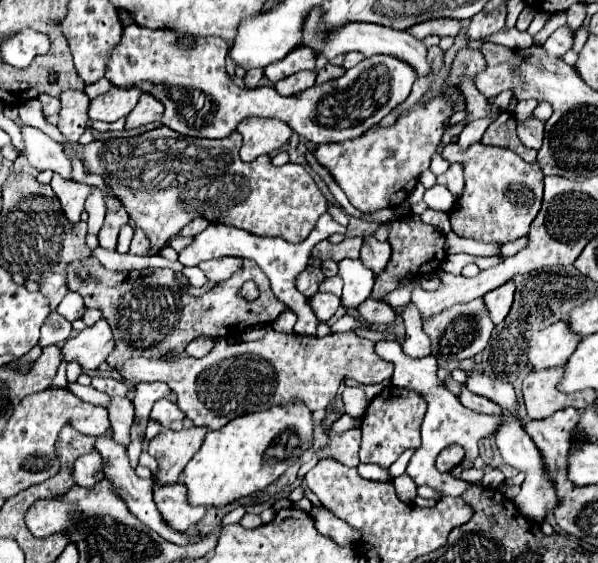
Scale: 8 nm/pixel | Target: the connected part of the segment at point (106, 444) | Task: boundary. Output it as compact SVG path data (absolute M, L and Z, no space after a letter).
M102 434L102 436L96 438L96 450L100 452L100 456L102 456L102 460L104 460L104 476L106 476L106 480L110 480L114 492L126 502L126 506L130 508L130 512L132 512L142 524L146 524L148 528L152 528L154 532L158 532L164 540L174 542L174 544L178 544L178 546L188 546L188 544L194 544L194 542L200 542L200 540L202 540L202 538L188 538L188 536L184 536L184 534L180 534L180 532L174 532L172 528L166 528L166 524L162 524L162 516L158 516L158 510L154 508L152 480L142 480L142 478L136 476L134 468L132 468L130 462L128 462L128 456L126 456L126 448L124 448L124 446L120 446L112 436Z

